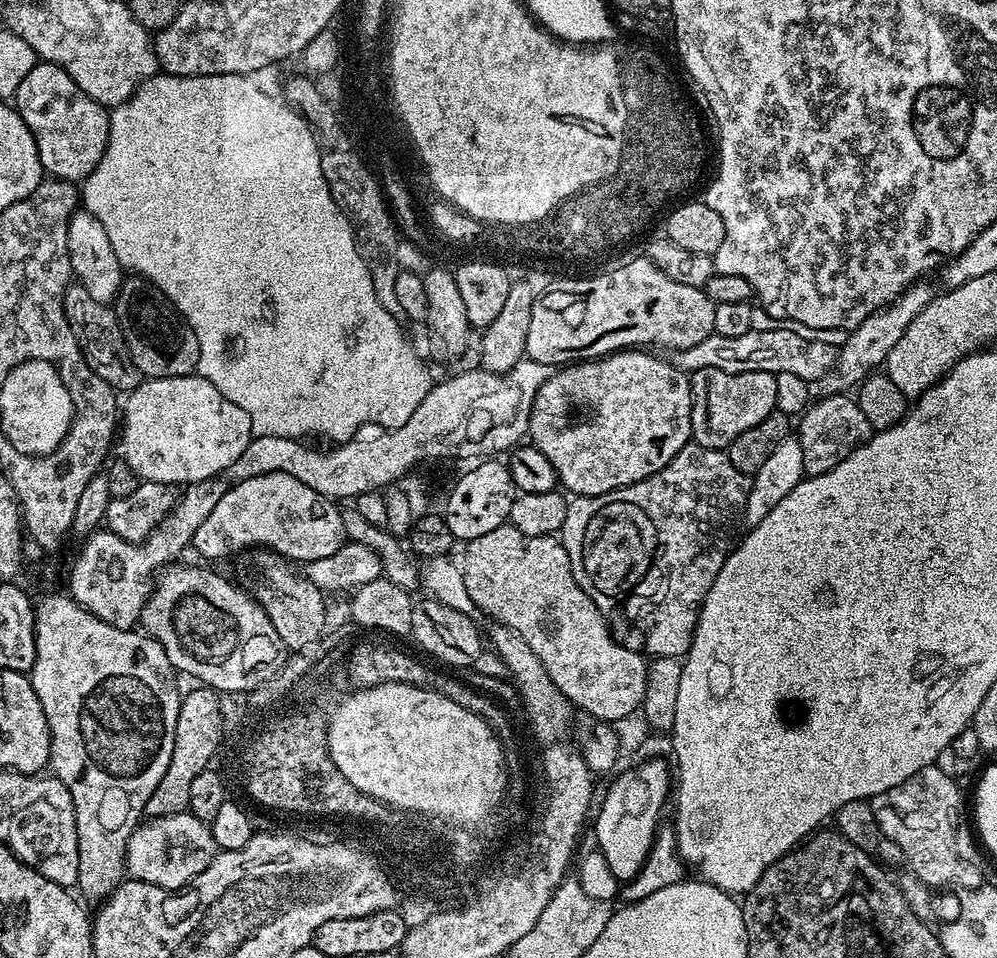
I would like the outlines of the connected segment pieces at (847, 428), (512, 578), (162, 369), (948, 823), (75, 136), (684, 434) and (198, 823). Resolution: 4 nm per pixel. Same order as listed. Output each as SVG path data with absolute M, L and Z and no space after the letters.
M851 395L822 397L809 403L798 420L798 437L802 446L805 473L808 476L826 474L859 448L873 432L870 422L866 422L866 414L862 414Z
M507 523L498 526L498 530L490 530L490 534L482 534L482 538L467 541L465 548L468 548L464 552L464 560L462 559L465 584L477 609L481 613L484 611L486 615L492 616L488 618L491 618L495 623L510 626L510 630L514 630L520 635L522 642L526 642L526 646L530 646L530 650L534 650L534 654L538 654L538 662L542 662L542 666L546 666L546 674L550 674L554 686L558 686L558 690L577 709L580 707L582 711L589 712L594 718L592 720L596 722L617 722L616 720L626 719L635 708L637 711L643 705L646 682L648 681L649 661L643 655L640 657L634 649L619 644L612 637L612 632L608 629L609 621L604 613L600 611L599 606L588 597L586 590L582 590L582 586L578 586L578 582L574 578L574 570L570 570L570 558L566 554L563 543L556 536L527 536L522 534L522 530L518 530L512 524Z
M129 275L120 283L120 293L114 301L114 311L130 358L133 359L144 378L157 380L158 378L190 376L196 372L200 351L198 350L198 338L194 338L194 330L190 330L190 326L184 323L175 306L162 294L162 290L155 288L150 281L144 279L143 275Z
M940 766L924 768L899 788L872 797L870 803L881 837L898 842L911 874L922 883L961 884L964 890L981 887L980 868L964 849L964 832L960 829L964 796Z
M37 62L30 74L22 78L14 97L14 107L26 126L30 126L30 134L34 134L38 146L38 158L49 177L84 182L95 173L110 143L110 112L78 90L74 78L70 78L66 70Z
M621 350L607 356L571 363L569 366L553 371L550 379L542 386L542 390L538 390L530 414L530 422L528 423L528 436L534 447L542 454L546 454L546 458L550 458L550 466L554 466L557 481L561 485L565 484L563 487L572 496L597 496L598 494L606 494L619 488L625 488L634 482L642 482L654 475L658 470L665 468L674 458L674 454L678 454L678 450L682 450L692 440L692 423L690 422L692 385L689 377L667 359L664 359L665 361L659 360L658 357L651 356L648 352L651 351Z
M190 811L158 816L132 829L124 855L126 872L131 879L150 882L150 886L185 888L217 854L215 831Z

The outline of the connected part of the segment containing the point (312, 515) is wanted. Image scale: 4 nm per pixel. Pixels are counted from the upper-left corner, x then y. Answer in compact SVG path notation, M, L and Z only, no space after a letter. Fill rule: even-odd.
M275 472L274 474L258 474L258 478L246 478L235 481L226 494L218 501L218 506L210 513L210 518L198 526L191 542L193 549L197 548L208 560L224 560L235 552L243 553L253 546L277 552L289 562L307 562L318 558L330 558L346 542L341 509L327 496L318 494L306 486L306 482L298 482L298 478L290 478L290 474Z

